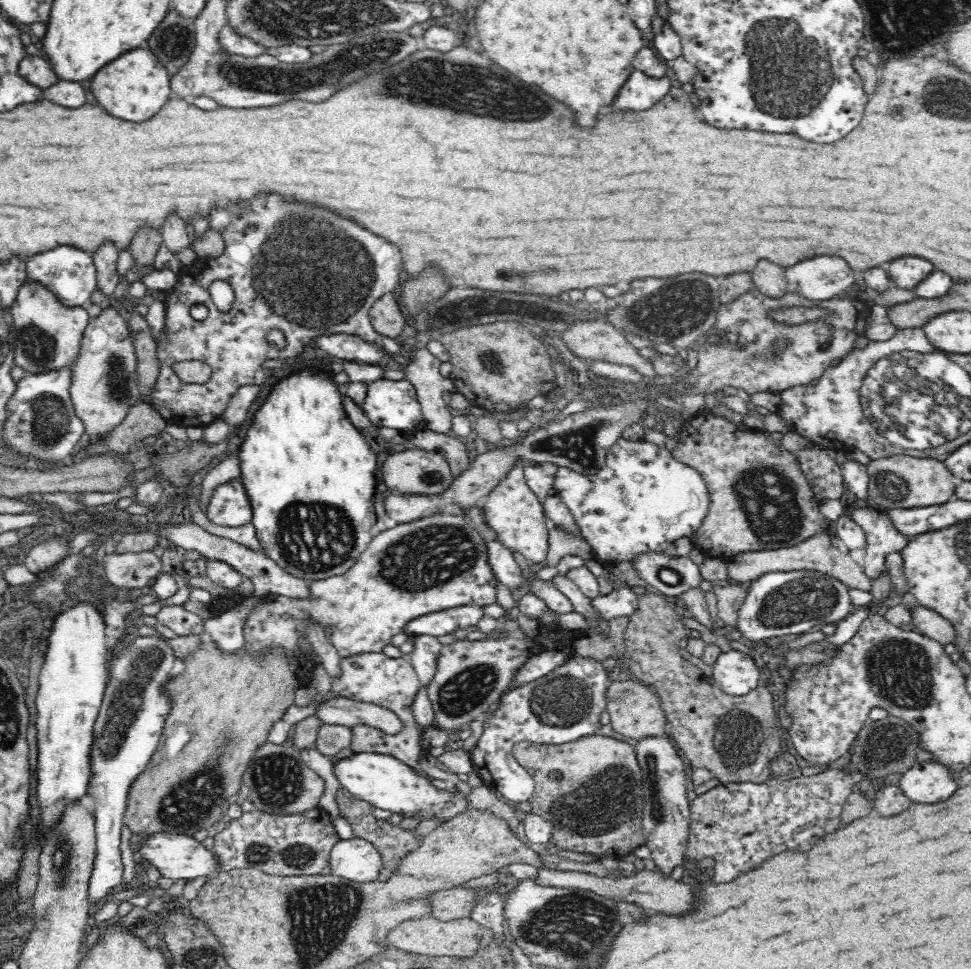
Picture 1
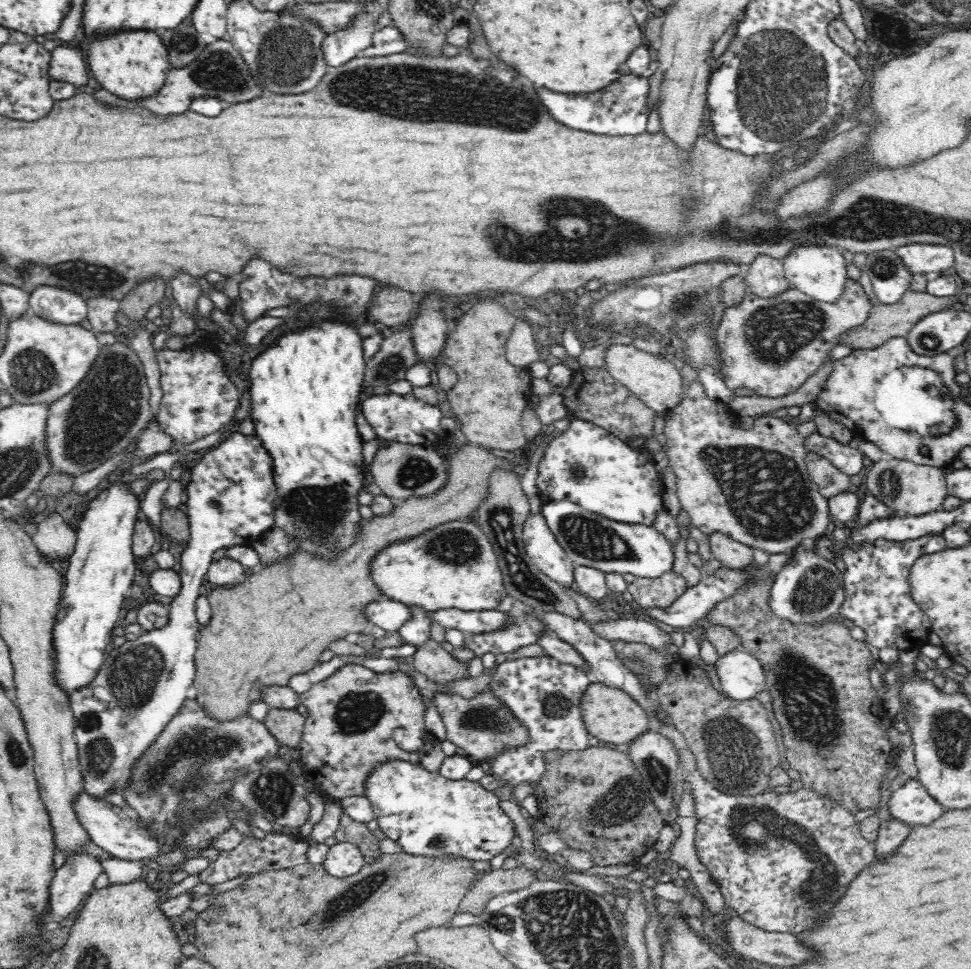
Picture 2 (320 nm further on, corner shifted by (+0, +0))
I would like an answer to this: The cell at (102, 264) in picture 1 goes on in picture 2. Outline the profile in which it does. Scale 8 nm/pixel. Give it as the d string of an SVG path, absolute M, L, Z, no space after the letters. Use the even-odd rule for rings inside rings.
M96 297L86 301L87 319L92 324L92 332L112 333L118 328L115 314L119 310L119 301L114 298Z

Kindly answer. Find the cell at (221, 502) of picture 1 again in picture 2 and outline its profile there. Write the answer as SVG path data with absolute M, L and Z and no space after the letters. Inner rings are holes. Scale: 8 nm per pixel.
M233 430L224 441L202 454L190 465L190 480L185 487L188 500L183 509L189 518L189 542L182 552L182 570L179 575L182 590L170 605L169 621L165 627L148 631L134 641L126 641L119 648L110 648L106 661L88 686L82 686L70 696L75 718L74 738L79 750L79 761L83 776L83 791L96 798L104 798L108 790L122 788L130 780L130 766L140 754L156 740L162 728L180 710L188 688L194 682L195 654L198 647L198 621L194 606L202 591L202 581L214 554L222 548L247 545L260 540L266 531L275 525L275 500L277 486L274 480L274 463L270 453L263 447L259 436Z

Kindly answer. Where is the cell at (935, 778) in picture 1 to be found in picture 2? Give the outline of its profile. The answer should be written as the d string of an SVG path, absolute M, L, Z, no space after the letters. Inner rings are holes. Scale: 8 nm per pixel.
M912 778L901 788L892 791L888 810L892 818L908 826L926 826L944 814L942 806L928 794L922 783Z

